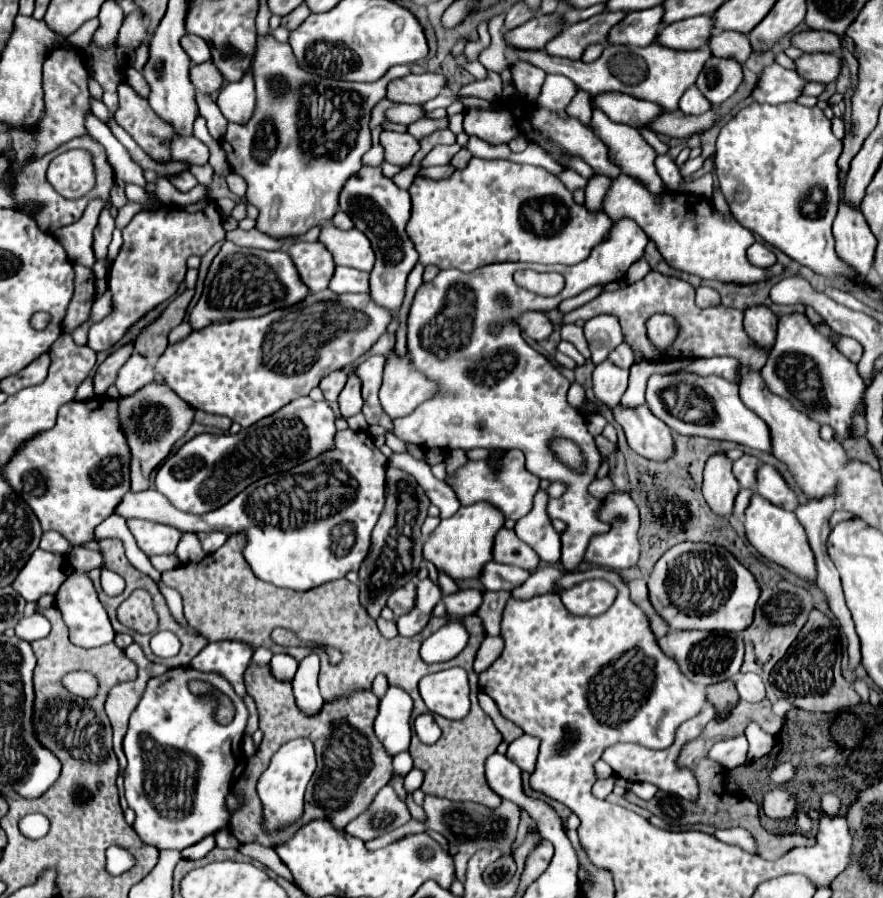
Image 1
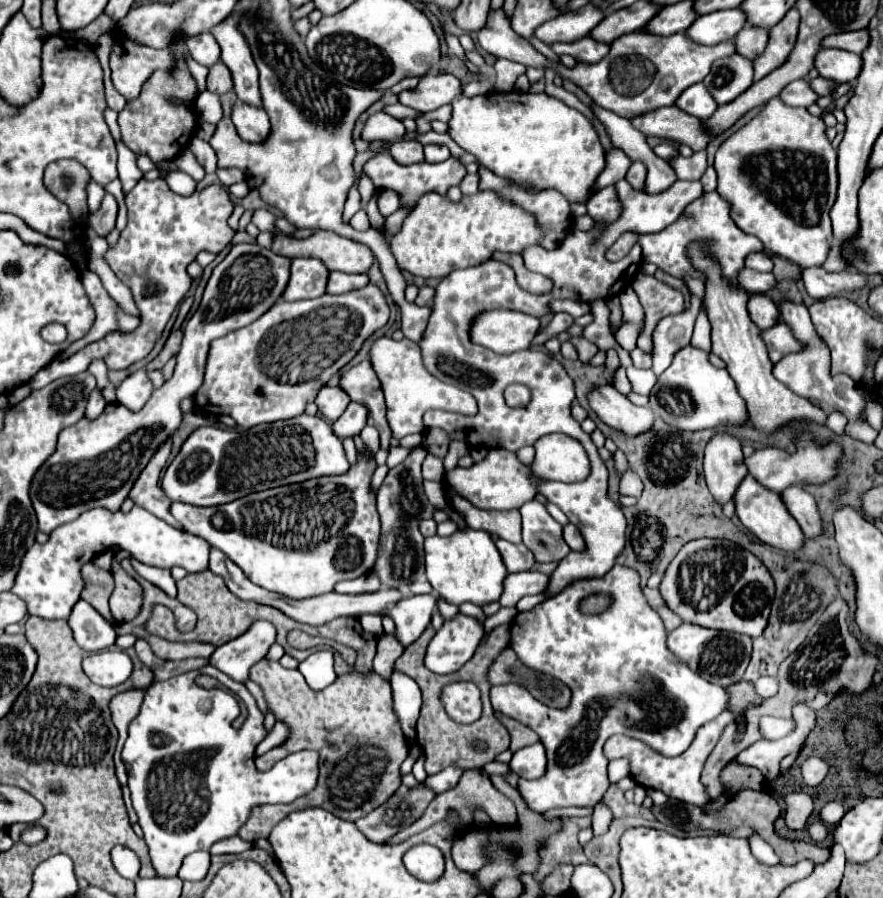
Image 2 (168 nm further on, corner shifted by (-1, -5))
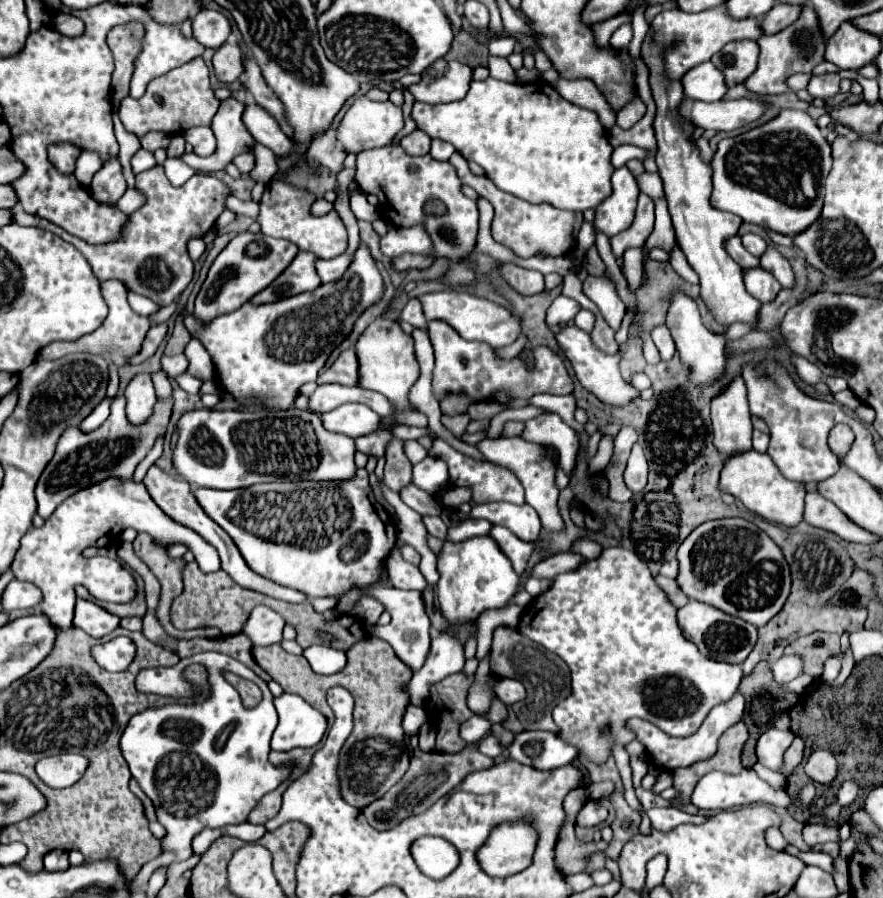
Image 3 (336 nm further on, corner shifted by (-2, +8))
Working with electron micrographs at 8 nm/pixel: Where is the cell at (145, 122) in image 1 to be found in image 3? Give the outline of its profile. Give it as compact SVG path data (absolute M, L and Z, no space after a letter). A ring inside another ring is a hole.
M199 56L175 70L169 70L159 78L153 78L143 98L125 98L119 108L119 118L127 132L135 134L137 138L143 138L149 132L179 134L189 126L199 126L199 118L203 120L203 126L209 126L217 108L219 100L213 96L213 90L209 86L209 70L203 58Z

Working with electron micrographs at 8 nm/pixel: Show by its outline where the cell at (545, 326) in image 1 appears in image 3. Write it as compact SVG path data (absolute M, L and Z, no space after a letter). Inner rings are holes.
M449 290L423 294L419 296L419 300L423 304L423 312L427 320L435 320L435 318L445 320L467 340L481 340L491 344L493 348L503 348L515 342L517 336L521 334L521 316L493 300L479 298L467 292L449 292Z

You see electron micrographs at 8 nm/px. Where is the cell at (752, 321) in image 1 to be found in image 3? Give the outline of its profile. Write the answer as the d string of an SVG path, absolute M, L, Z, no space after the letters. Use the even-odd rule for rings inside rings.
M751 268L751 270L745 270L745 288L747 292L757 298L759 302L767 304L767 302L773 302L777 292L781 290L781 284L769 274L765 272L763 268Z

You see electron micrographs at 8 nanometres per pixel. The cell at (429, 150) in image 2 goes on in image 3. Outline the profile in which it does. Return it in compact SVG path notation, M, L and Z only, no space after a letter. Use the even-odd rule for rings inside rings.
M433 140L431 142L431 156L435 158L435 160L449 160L449 156L455 152L455 148L453 148L453 144L449 144L449 142L443 142L443 140Z

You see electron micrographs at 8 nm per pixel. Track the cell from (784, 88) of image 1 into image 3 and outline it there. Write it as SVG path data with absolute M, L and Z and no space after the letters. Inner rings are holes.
M823 74L823 76L811 76L807 84L807 92L813 98L831 98L839 92L839 74Z

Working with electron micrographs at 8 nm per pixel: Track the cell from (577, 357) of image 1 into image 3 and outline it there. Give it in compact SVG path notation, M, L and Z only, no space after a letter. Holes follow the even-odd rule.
M567 326L563 332L555 334L561 350L565 352L565 356L571 360L573 364L573 370L581 382L581 386L585 390L589 390L591 394L595 394L603 404L609 404L609 406L627 406L631 404L633 400L637 400L641 394L639 390L635 390L627 380L621 378L619 374L619 354L603 354L599 352L593 342L591 342L591 336L587 332L583 332L581 328L577 326Z

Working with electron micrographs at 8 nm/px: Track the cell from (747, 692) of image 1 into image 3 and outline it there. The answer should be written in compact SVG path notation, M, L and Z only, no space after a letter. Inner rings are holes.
M783 656L781 662L777 662L777 667L771 671L776 682L787 683L801 674L801 660L799 656Z

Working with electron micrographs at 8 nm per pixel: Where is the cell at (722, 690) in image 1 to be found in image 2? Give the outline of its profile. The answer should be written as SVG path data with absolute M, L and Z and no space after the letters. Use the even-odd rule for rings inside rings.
M738 681L736 685L732 685L728 689L728 695L730 695L730 709L734 711L734 715L740 719L744 715L744 711L748 707L754 707L754 705L760 705L764 699L756 693L754 689L754 683L748 683L748 681Z

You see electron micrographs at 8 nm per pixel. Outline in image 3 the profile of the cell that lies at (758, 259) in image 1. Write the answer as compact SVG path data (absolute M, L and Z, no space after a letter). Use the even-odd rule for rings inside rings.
M745 234L745 236L741 236L741 240L743 240L743 246L757 258L767 252L767 242L757 234Z

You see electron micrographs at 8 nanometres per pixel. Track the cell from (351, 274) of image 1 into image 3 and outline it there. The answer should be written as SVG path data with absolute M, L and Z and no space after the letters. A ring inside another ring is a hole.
M337 256L331 260L317 260L317 272L321 276L321 282L335 282L341 280L343 274L347 272L347 268L351 266L353 256Z

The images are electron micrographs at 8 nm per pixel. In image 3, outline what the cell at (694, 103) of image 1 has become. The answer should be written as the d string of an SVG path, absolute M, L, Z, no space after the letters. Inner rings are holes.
M711 62L691 68L681 78L681 84L687 98L703 102L717 102L727 92L727 86L723 84L723 74Z

